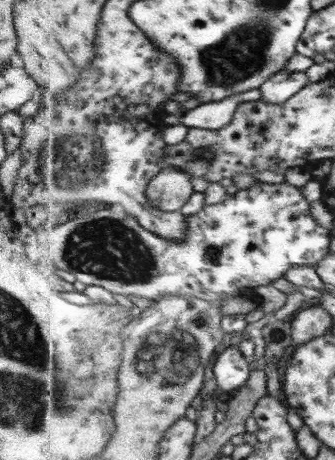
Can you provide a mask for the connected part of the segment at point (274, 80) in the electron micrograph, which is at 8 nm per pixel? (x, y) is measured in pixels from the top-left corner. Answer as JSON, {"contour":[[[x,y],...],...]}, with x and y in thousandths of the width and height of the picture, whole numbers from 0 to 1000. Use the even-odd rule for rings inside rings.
{"contour":[[[851,150],[812,163],[773,191],[776,215],[794,224],[851,224],[890,198],[899,198],[925,176],[913,157],[866,157]]]}

